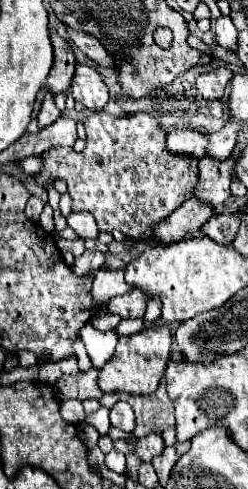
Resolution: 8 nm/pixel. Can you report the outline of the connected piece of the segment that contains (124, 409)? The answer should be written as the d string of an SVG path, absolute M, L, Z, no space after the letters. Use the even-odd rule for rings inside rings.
M119 400L113 408L111 408L111 424L125 430L125 432L133 432L135 430L135 416L133 416L133 408L129 406L127 400Z

